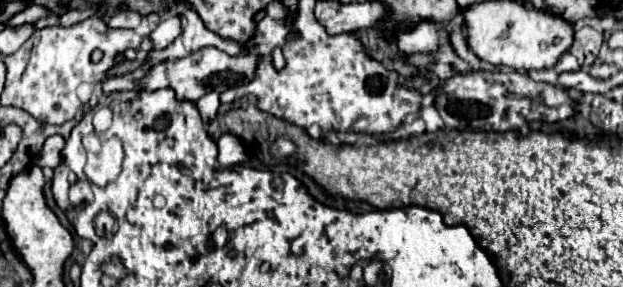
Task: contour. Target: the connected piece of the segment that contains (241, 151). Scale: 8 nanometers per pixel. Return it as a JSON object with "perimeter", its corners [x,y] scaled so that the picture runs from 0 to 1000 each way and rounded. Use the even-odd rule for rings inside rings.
{"perimeter":[[[374,467],[355,474],[355,481],[348,488],[348,516],[352,516],[348,564],[352,564],[352,578],[358,578],[358,585],[377,578],[377,571],[390,571],[390,564],[400,557],[390,495],[387,495],[380,474],[374,474]]]}

